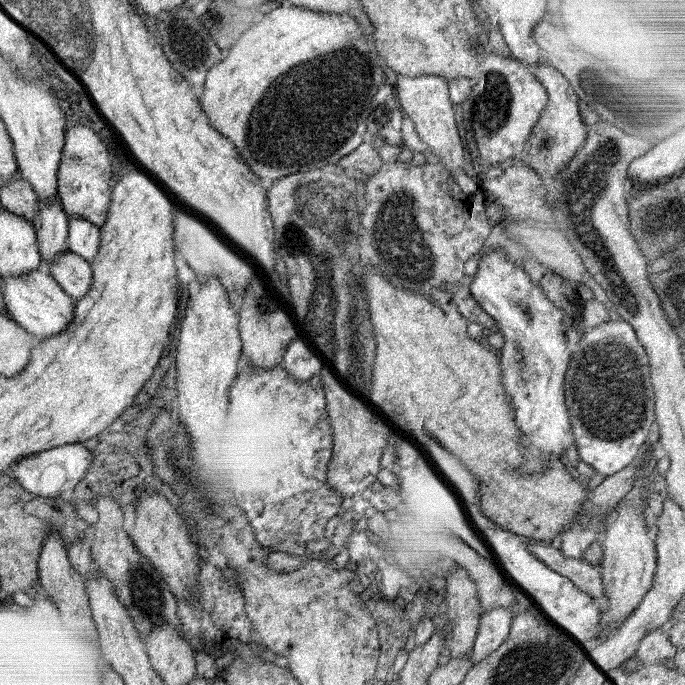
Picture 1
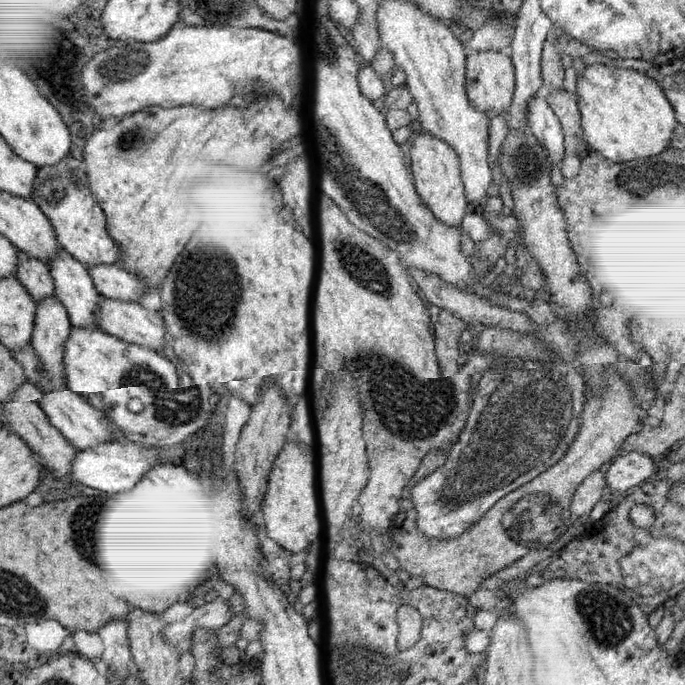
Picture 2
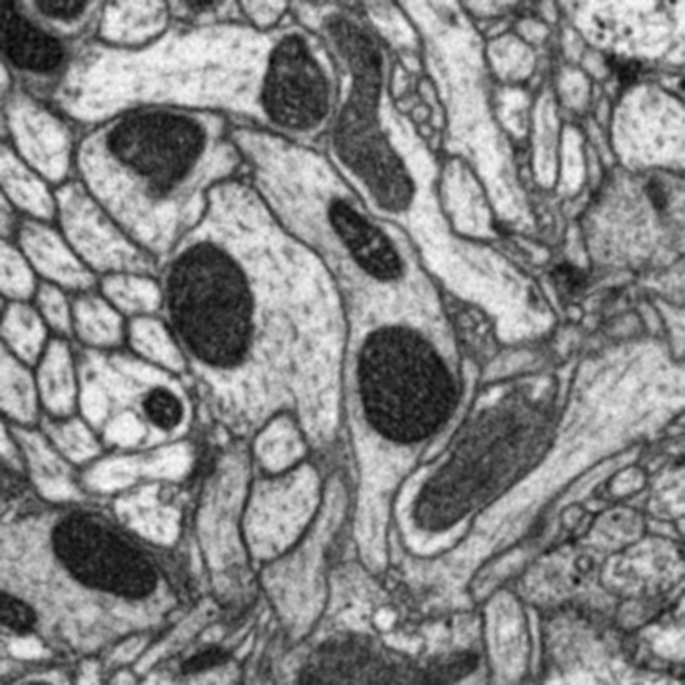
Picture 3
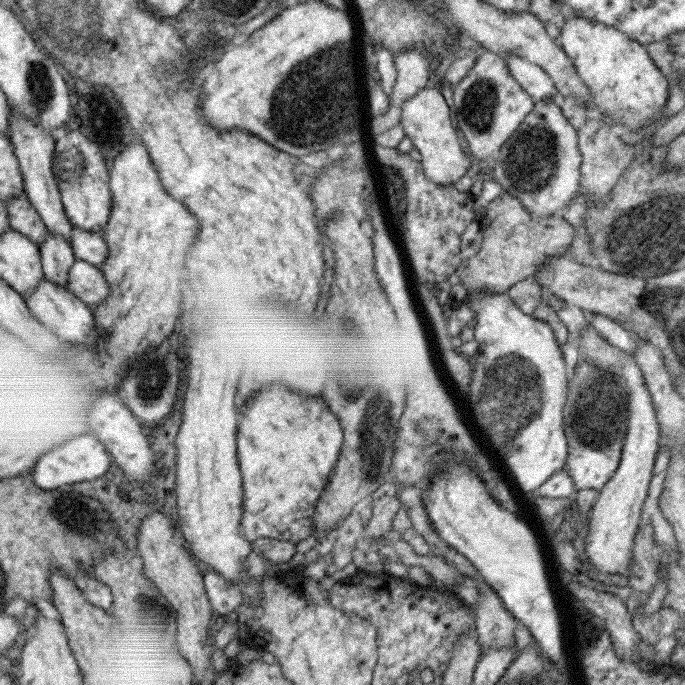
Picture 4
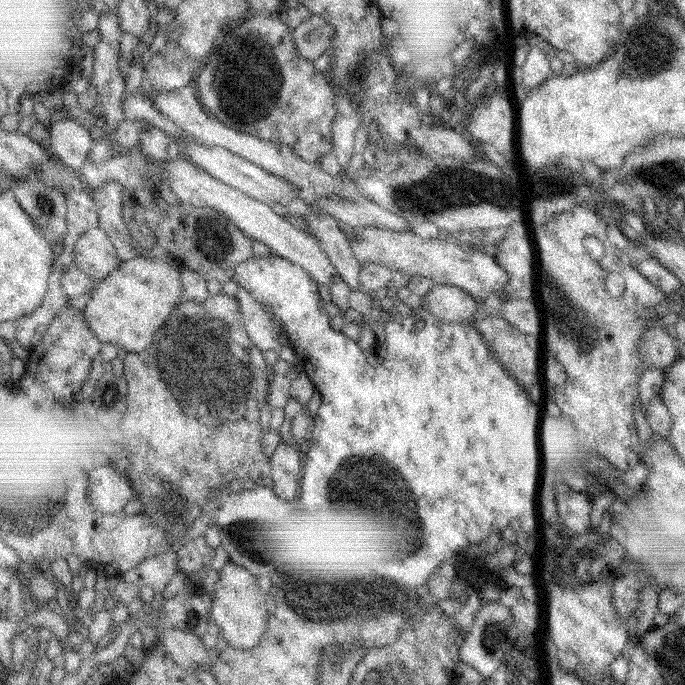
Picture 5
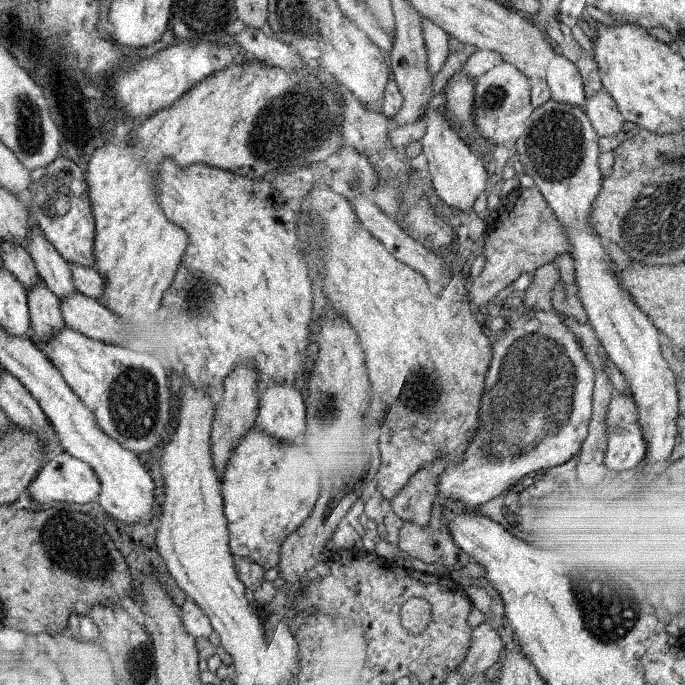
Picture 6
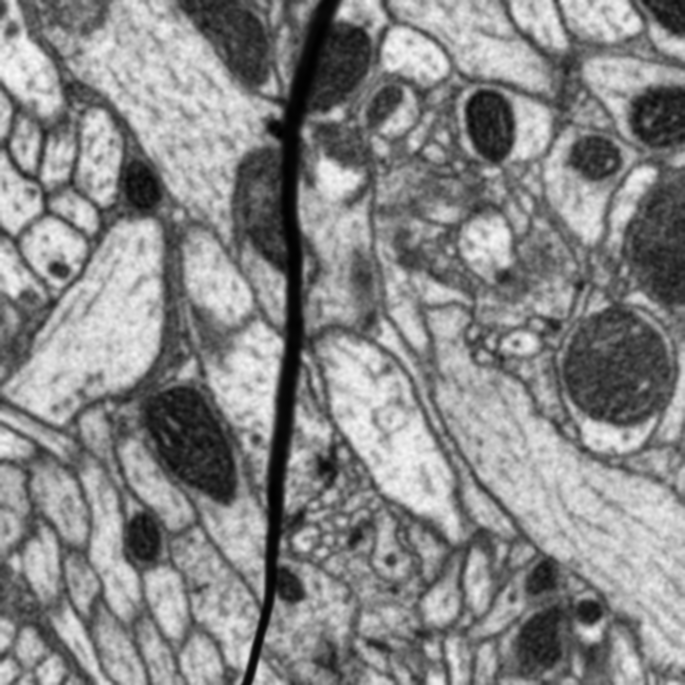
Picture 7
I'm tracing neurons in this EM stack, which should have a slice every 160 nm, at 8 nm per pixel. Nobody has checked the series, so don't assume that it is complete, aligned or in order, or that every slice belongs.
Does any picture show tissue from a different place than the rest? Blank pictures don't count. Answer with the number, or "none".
5

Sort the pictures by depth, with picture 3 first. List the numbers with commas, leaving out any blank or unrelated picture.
3, 2, 6, 4, 1, 7

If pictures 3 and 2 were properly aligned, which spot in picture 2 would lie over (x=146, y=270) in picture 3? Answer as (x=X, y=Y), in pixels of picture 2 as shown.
(x=147, y=271)

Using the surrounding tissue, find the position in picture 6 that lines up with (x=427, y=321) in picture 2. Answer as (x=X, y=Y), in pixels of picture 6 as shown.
(x=460, y=304)

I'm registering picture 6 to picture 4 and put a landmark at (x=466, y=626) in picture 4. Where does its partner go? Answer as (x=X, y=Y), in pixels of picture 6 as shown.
(x=459, y=617)

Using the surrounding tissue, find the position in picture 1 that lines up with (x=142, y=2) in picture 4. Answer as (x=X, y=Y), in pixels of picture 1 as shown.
(x=122, y=23)

